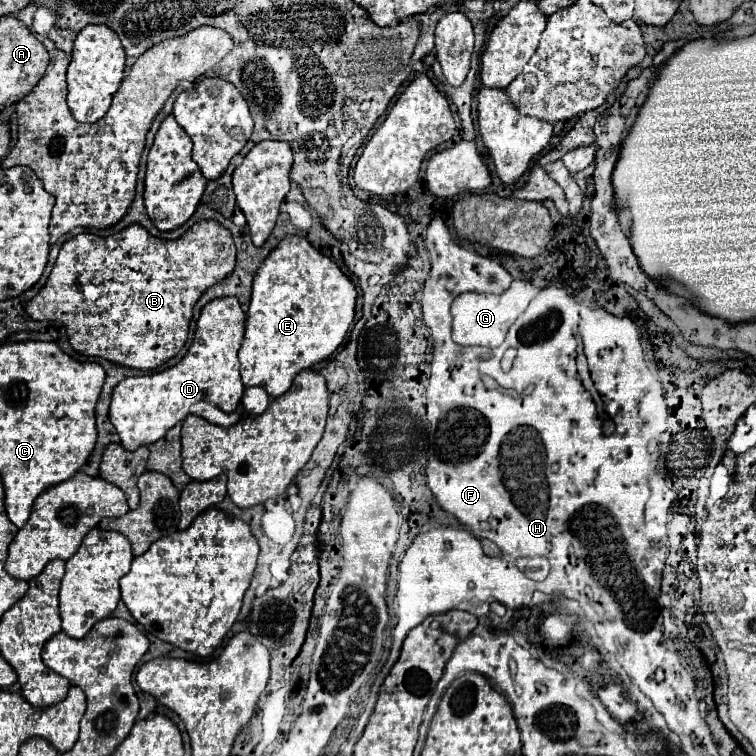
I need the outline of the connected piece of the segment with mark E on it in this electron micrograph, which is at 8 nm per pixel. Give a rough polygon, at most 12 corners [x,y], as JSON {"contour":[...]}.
{"contour":[[302,236],[258,268],[244,386],[282,396],[342,344],[356,288]]}

